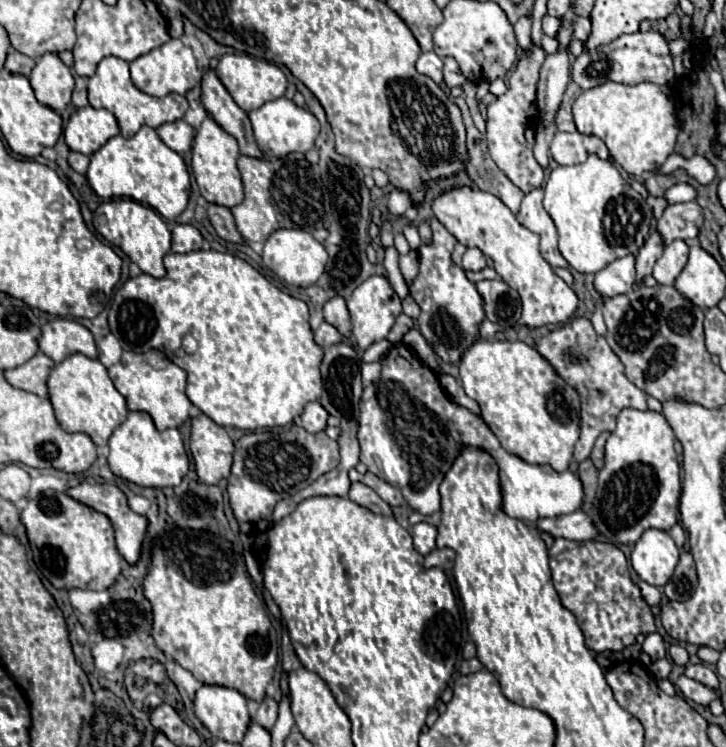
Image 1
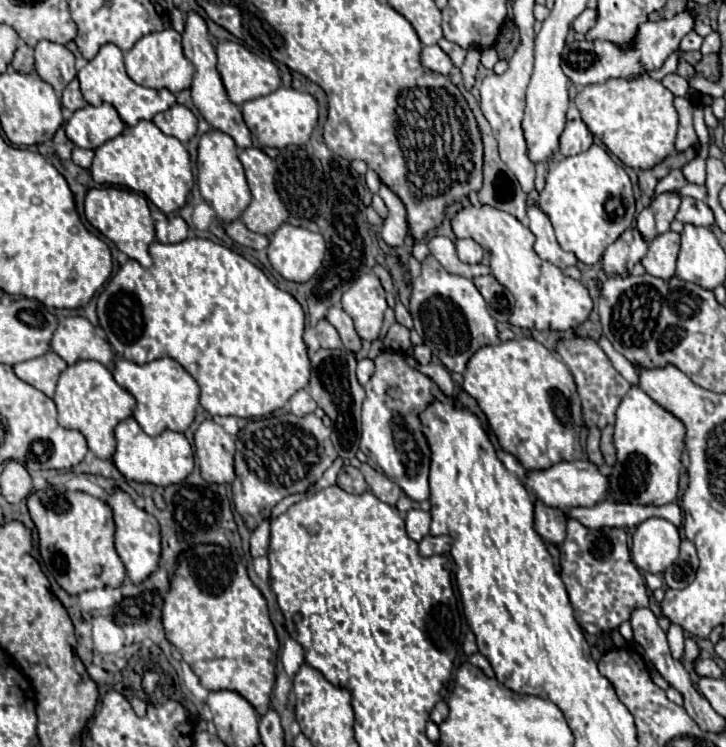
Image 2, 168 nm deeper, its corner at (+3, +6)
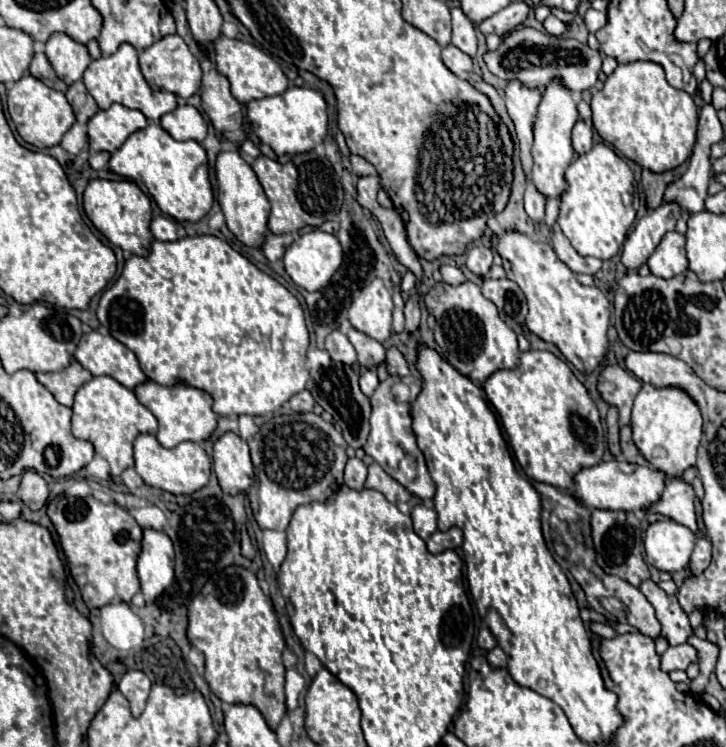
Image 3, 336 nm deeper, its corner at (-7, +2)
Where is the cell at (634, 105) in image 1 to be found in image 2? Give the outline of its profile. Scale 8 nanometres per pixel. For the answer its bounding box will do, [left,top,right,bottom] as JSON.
[574,74,678,170]

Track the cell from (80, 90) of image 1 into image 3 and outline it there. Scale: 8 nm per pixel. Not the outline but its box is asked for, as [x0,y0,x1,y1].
[66,82,98,124]

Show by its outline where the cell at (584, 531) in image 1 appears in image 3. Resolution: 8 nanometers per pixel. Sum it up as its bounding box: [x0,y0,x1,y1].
[650,478,696,532]

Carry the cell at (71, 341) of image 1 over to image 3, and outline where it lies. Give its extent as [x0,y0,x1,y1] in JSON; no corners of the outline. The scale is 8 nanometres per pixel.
[74,330,148,390]

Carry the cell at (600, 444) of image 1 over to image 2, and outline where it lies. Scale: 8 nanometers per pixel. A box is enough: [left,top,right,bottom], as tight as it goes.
[600,426,616,466]

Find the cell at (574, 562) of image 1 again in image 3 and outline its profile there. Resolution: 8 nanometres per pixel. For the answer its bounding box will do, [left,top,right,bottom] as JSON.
[592,510,650,586]

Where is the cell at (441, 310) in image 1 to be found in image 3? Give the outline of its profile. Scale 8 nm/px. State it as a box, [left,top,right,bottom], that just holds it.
[424,282,520,384]

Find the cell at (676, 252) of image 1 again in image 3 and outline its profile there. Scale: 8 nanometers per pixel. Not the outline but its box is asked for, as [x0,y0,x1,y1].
[648,232,688,278]

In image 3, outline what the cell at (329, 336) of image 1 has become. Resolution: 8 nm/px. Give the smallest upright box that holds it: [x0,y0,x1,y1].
[326,330,356,366]

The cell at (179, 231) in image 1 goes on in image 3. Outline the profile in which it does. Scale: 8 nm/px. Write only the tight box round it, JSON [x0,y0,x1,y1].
[150,216,186,240]

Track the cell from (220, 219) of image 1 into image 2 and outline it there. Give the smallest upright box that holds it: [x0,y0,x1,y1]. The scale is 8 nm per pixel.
[222,218,268,250]

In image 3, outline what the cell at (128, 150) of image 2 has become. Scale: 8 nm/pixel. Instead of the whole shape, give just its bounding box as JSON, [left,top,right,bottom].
[110,124,214,222]

